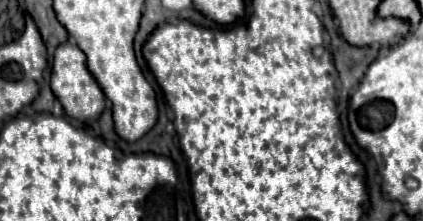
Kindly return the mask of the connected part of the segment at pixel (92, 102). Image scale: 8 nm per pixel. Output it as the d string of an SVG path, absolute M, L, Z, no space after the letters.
M73 41L61 43L55 51L53 73L51 73L51 89L53 89L55 97L61 101L65 113L71 119L77 119L81 123L85 123L85 119L89 119L89 117L97 119L101 115L101 111L105 109L105 93L99 87L99 83L95 81L95 77L91 75L91 71L87 69L85 53Z

